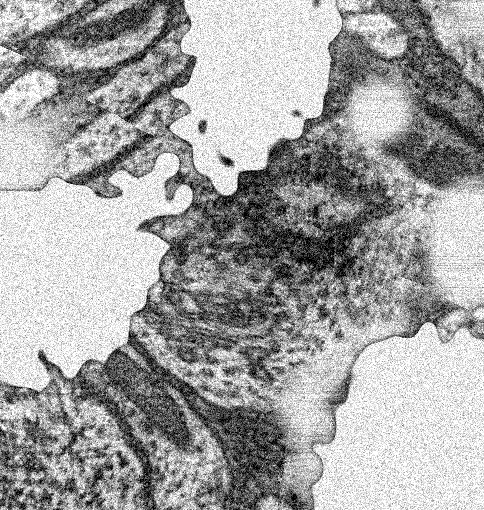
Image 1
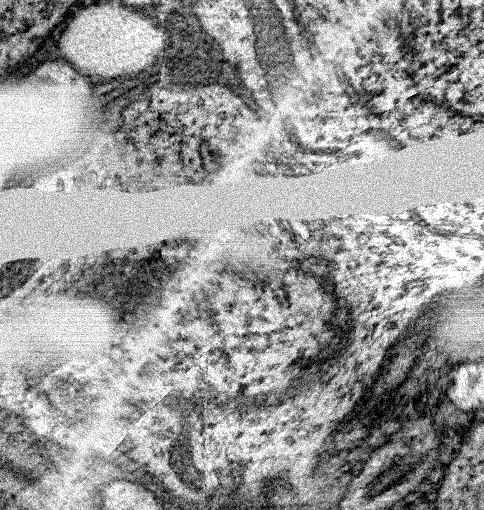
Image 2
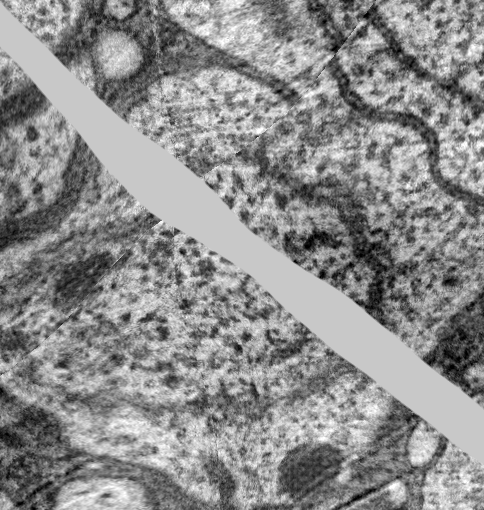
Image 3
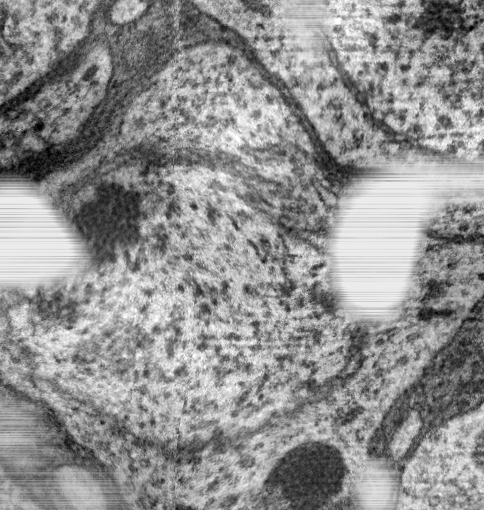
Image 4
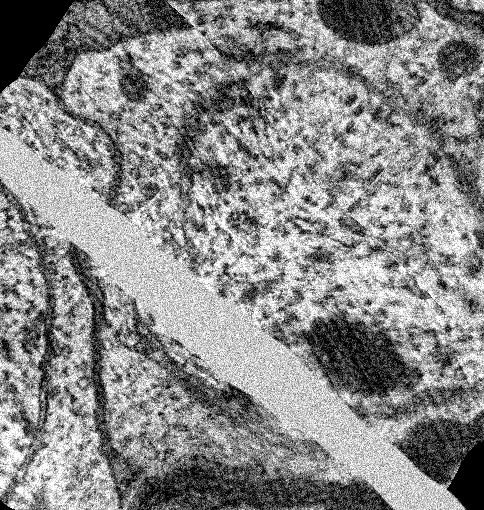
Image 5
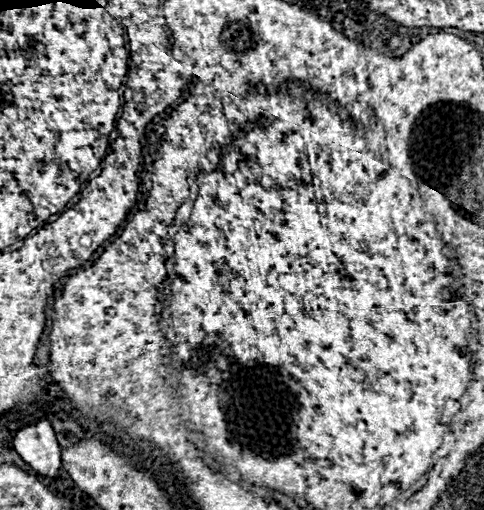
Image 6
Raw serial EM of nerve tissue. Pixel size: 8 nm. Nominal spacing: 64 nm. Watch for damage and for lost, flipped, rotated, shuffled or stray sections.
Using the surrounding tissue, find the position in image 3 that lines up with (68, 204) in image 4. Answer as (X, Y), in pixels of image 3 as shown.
(27, 262)

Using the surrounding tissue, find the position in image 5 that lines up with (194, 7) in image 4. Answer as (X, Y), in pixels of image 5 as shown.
(117, 489)

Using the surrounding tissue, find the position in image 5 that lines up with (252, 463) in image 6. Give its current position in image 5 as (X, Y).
(393, 401)

